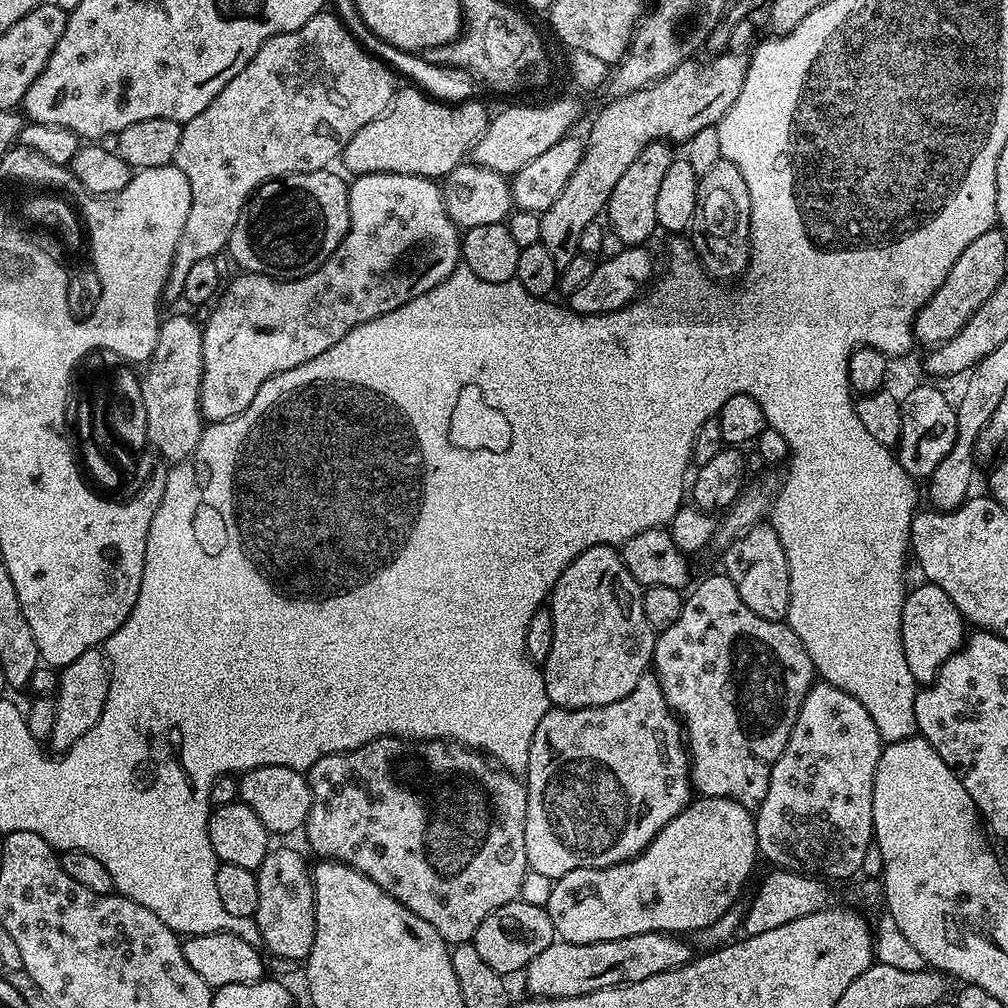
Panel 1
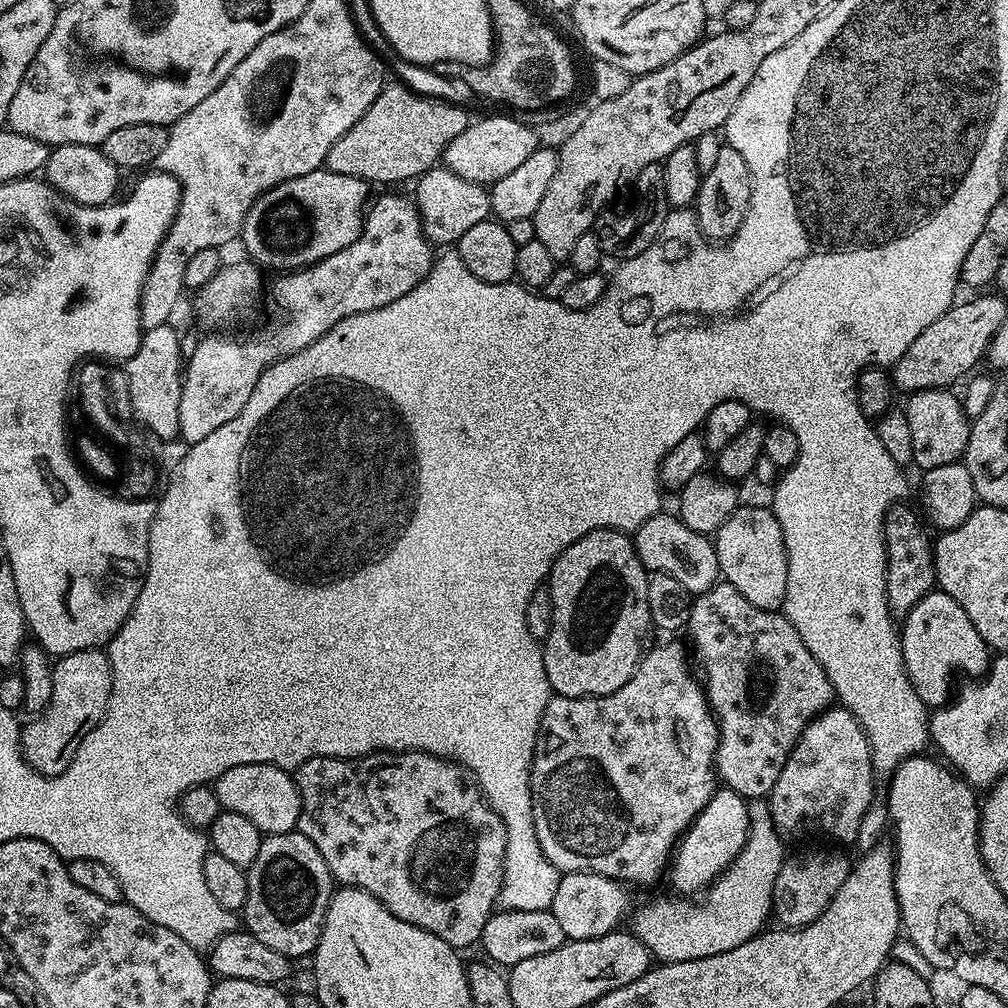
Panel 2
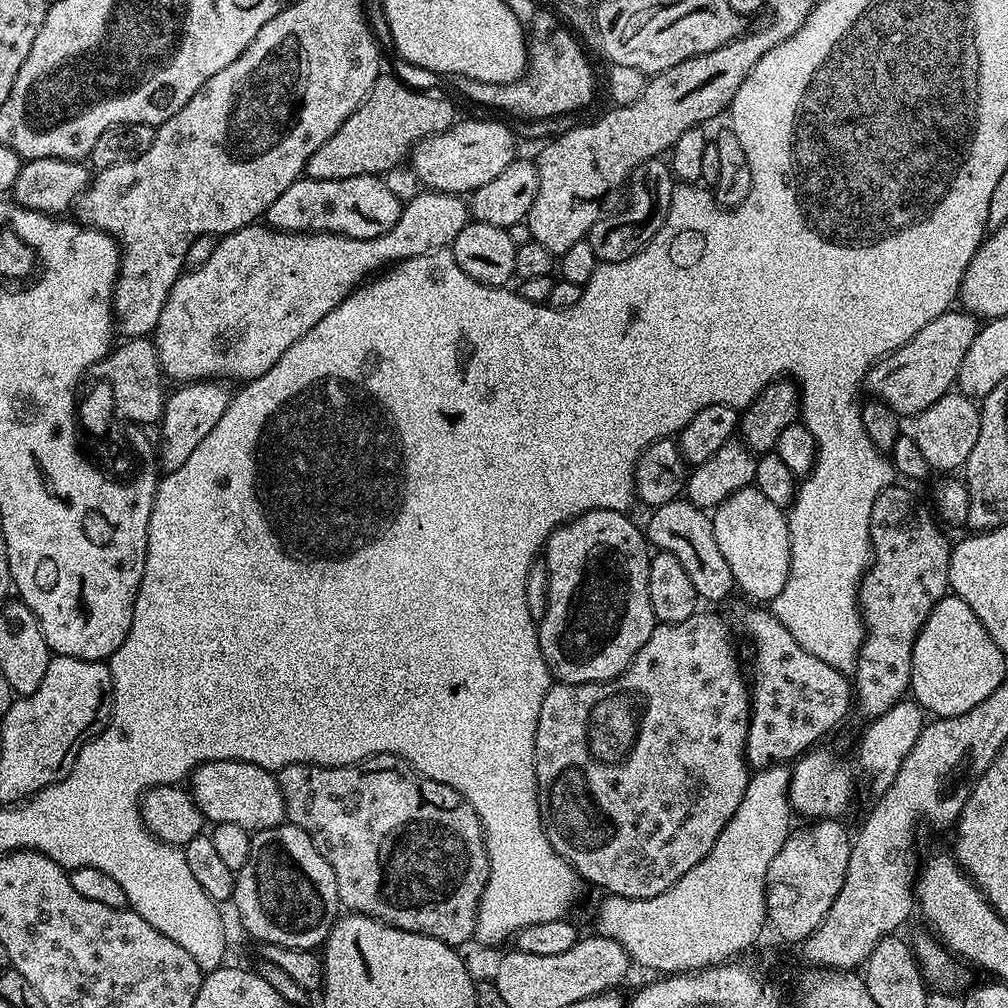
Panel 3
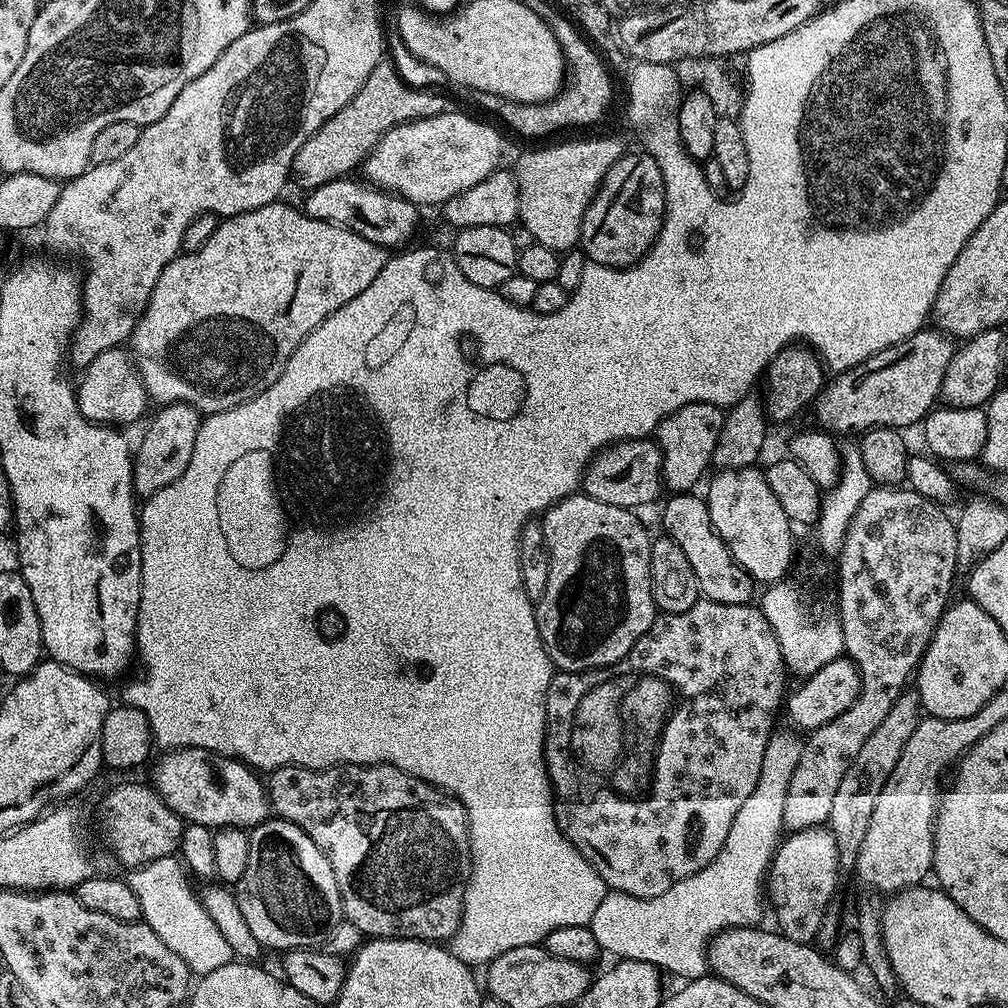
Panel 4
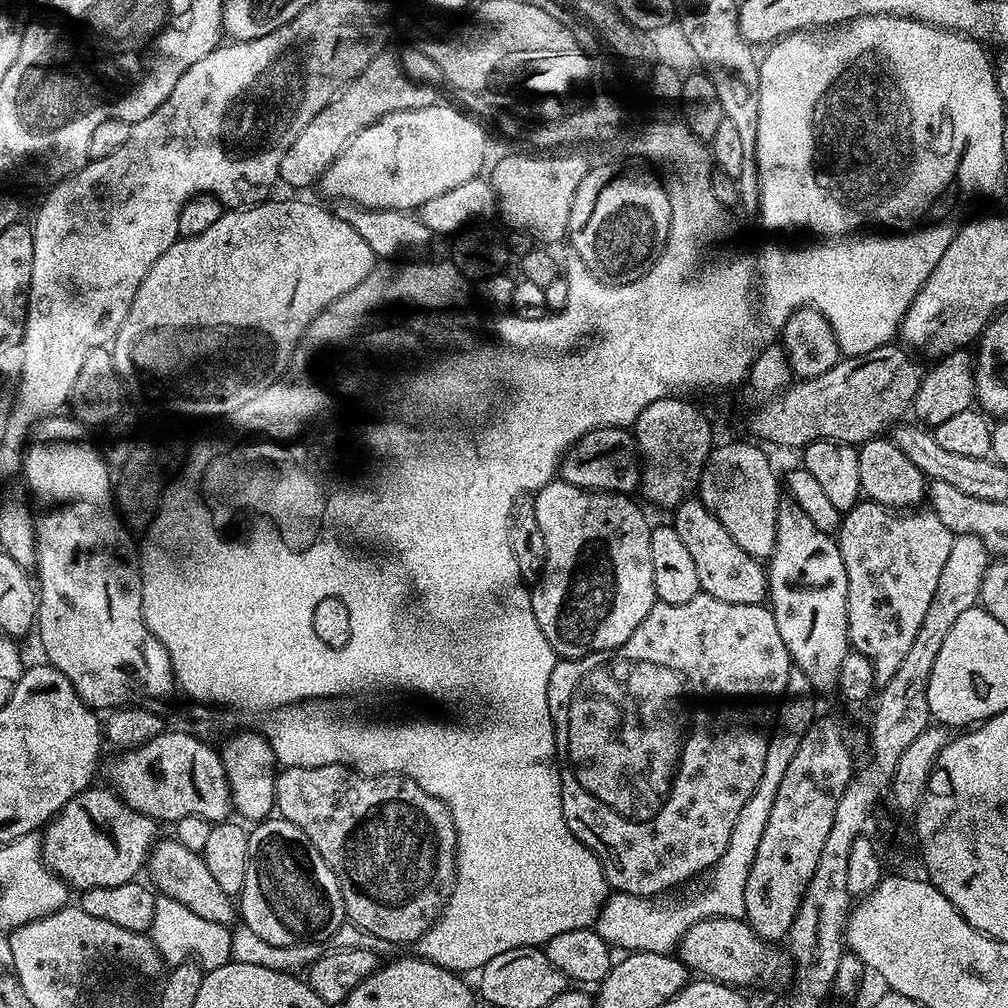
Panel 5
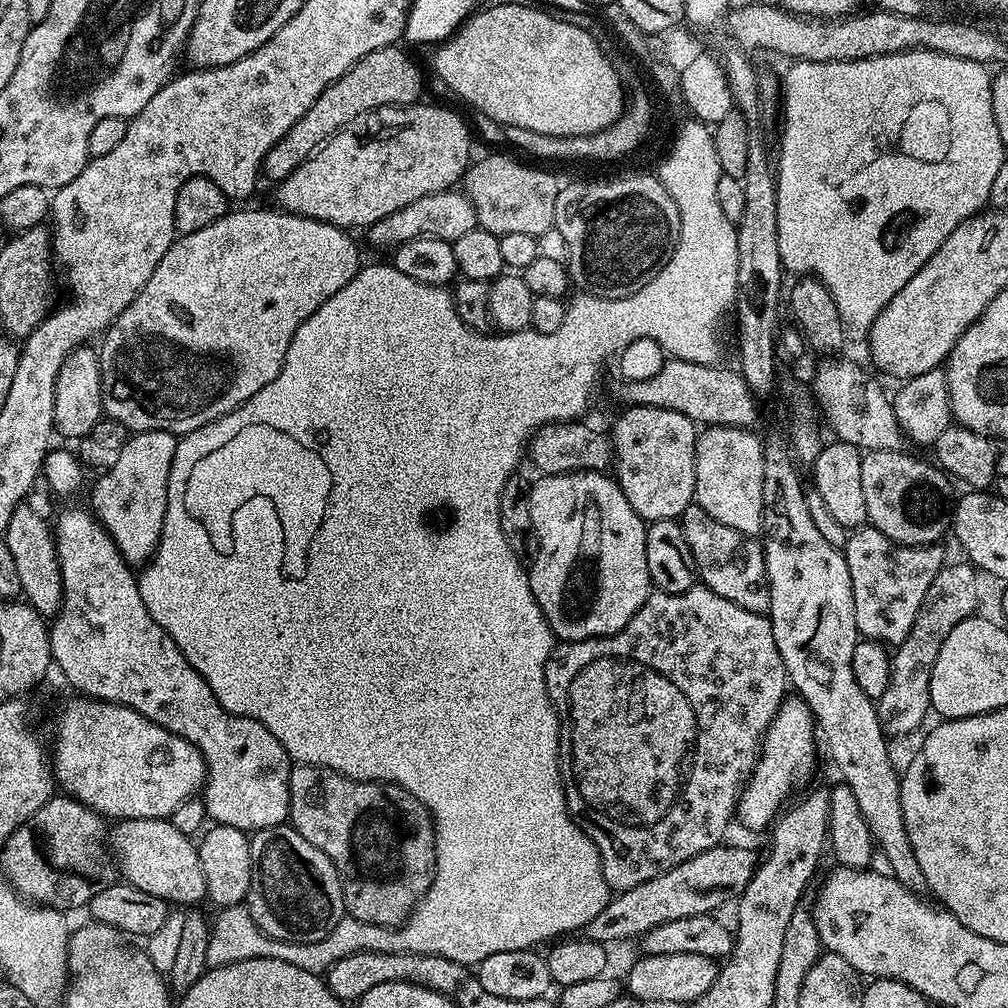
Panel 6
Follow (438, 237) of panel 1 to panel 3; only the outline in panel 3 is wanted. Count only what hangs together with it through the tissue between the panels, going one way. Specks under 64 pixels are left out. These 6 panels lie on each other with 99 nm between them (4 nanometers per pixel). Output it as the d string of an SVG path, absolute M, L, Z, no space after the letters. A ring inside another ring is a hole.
M188 382L176 393L169 395L164 402L164 414L158 421L160 428L160 448L158 444L158 464L165 473L178 470L186 458L190 458L198 442L218 426L218 418L226 414L226 406L230 399L225 385L220 382Z

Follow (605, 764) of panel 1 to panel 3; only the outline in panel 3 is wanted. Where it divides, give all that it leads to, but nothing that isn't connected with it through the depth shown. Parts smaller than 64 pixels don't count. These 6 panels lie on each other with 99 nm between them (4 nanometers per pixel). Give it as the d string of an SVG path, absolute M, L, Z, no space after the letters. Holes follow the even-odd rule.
M697 610L693 616L686 618L686 622L674 622L673 624L657 623L656 629L646 638L642 650L632 659L632 664L627 668L619 680L624 683L624 688L640 688L644 696L648 696L648 716L644 716L644 732L640 732L640 744L637 744L634 760L624 764L621 768L603 766L603 761L588 760L588 752L584 752L584 736L588 733L588 708L604 696L604 692L612 692L603 684L562 684L553 683L548 689L546 698L542 698L542 714L538 714L538 730L536 731L536 793L538 794L538 806L540 817L544 823L546 838L550 838L550 846L568 863L575 868L581 881L597 884L605 888L604 892L613 896L625 896L629 900L650 899L655 895L662 894L686 870L694 870L706 854L714 846L718 834L734 818L738 810L738 802L742 802L742 794L746 794L746 786L750 775L750 765L744 751L746 750L746 738L748 737L748 718L750 715L750 688L740 677L740 664L736 661L736 648L732 645L732 636L724 625L720 616L712 612Z

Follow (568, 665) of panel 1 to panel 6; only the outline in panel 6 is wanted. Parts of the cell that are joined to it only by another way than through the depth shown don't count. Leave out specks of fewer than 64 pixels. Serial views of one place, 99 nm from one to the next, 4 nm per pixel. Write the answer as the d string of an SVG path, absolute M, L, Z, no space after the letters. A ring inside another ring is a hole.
M567 472L541 475L539 479L530 490L530 522L536 554L535 562L527 569L530 590L557 641L612 636L634 618L650 591L645 521L626 502L626 494L615 479L604 472Z

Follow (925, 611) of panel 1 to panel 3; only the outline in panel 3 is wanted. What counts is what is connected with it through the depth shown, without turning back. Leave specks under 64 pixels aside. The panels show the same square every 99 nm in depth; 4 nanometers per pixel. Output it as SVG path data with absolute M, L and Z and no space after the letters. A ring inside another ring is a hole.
M954 594L943 596L930 610L912 650L911 699L936 718L966 714L978 702L990 698L1006 679L1006 654L986 634L978 614Z

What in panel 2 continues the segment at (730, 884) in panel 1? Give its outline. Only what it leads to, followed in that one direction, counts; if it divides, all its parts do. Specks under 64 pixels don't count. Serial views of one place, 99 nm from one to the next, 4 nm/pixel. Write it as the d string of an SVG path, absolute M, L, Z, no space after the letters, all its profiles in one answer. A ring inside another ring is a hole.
M720 786L694 818L674 849L676 880L688 892L705 889L734 862L748 837L749 801L734 790ZM569 872L561 875L550 910L554 914L554 918L558 918L568 940L593 940L595 936L604 936L607 932L619 929L621 927L620 919L626 914L629 915L628 896L623 890L625 891L617 881L608 880L606 877L598 875L597 872Z

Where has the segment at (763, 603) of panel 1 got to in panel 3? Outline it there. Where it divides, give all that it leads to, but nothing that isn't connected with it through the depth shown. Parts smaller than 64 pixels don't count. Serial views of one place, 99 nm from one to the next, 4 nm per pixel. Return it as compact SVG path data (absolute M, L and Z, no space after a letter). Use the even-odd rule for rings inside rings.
M755 486L738 489L732 496L727 497L717 505L711 513L714 526L714 538L718 542L718 550L722 550L722 558L736 579L736 588L746 595L753 596L753 601L770 602L786 586L786 578L790 570L790 538L788 537L788 517L785 509L766 498Z

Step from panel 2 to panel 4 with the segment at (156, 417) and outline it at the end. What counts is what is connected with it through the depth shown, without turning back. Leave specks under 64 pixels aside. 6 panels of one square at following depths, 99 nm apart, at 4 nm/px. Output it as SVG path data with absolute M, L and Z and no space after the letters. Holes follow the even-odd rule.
M123 347L111 348L94 362L90 362L87 368L83 369L84 376L78 380L76 388L76 401L80 407L80 413L91 420L94 424L101 426L120 426L116 424L132 424L150 405L148 391L136 370L135 363Z

